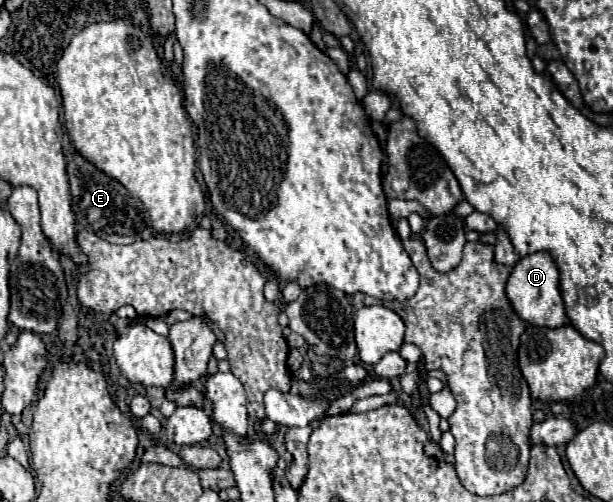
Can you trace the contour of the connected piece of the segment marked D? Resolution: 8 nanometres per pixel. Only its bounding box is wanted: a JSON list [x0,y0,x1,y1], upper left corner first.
[507,252,569,328]

